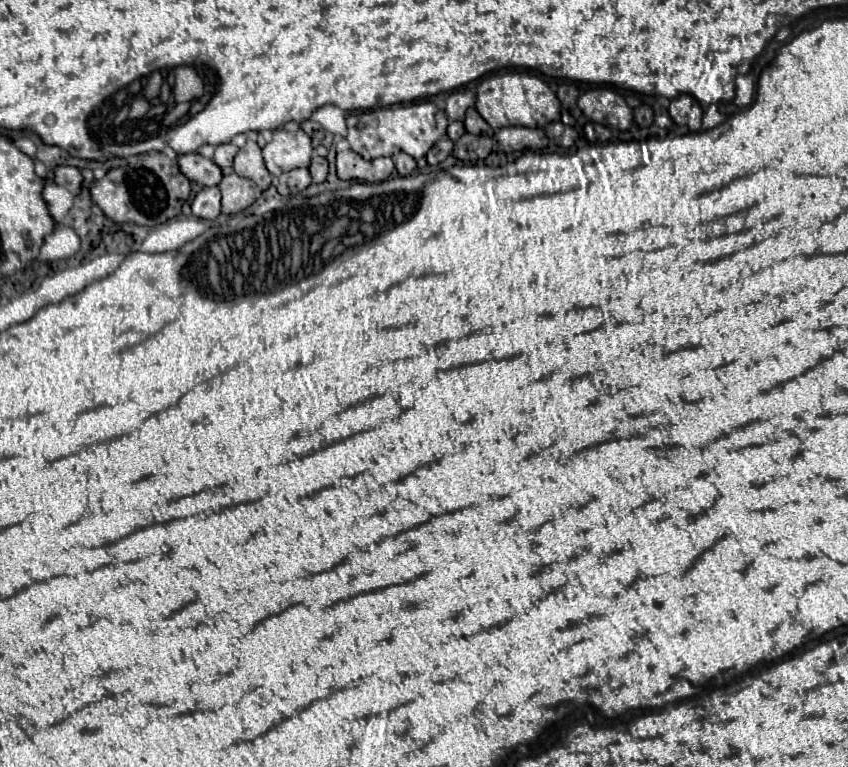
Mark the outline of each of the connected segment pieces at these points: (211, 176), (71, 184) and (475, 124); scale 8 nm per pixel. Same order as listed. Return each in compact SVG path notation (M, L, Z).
M185 154L177 162L181 172L185 172L191 182L197 182L201 186L217 186L223 178L221 168L213 160L203 158L201 154Z
M59 166L55 170L55 182L59 186L65 186L71 194L79 194L81 192L81 184L83 184L83 176L77 168L71 166Z
M469 108L465 116L465 130L469 134L481 134L481 136L493 136L493 128L479 116L475 108Z

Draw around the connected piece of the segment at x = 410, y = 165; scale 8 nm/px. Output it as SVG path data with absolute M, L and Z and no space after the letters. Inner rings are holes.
M399 152L397 158L395 158L395 168L397 168L397 172L399 172L401 176L409 176L409 174L413 174L413 170L417 168L417 162L415 162L409 154Z

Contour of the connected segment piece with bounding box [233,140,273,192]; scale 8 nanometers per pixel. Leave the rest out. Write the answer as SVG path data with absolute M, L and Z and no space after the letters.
M247 140L245 146L237 152L235 156L235 164L233 164L235 172L239 176L245 176L249 180L255 182L255 186L263 192L269 188L269 184L273 182L273 176L267 172L265 162L261 158L261 148L257 146L257 142Z

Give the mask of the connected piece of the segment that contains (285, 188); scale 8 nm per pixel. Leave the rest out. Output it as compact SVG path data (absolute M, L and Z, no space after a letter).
M295 168L289 172L283 172L277 178L277 192L281 196L291 196L297 192L303 192L311 184L311 174L307 168Z

